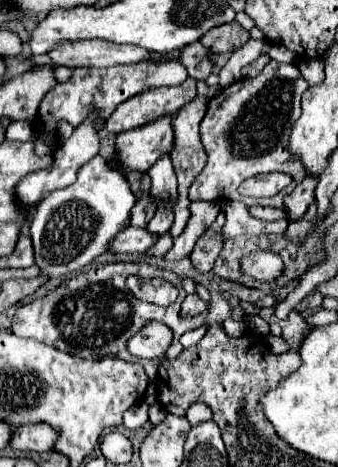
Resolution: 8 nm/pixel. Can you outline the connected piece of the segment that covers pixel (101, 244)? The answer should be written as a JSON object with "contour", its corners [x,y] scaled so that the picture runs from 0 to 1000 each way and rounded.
{"contour":[[[299,332],[257,345],[228,388],[198,405],[151,409],[92,465],[92,516],[104,533],[104,563],[121,585],[145,593],[180,593],[192,585],[240,580],[257,563],[317,537],[328,507],[370,490],[388,469],[388,448],[405,435],[376,379],[334,362]]]}

